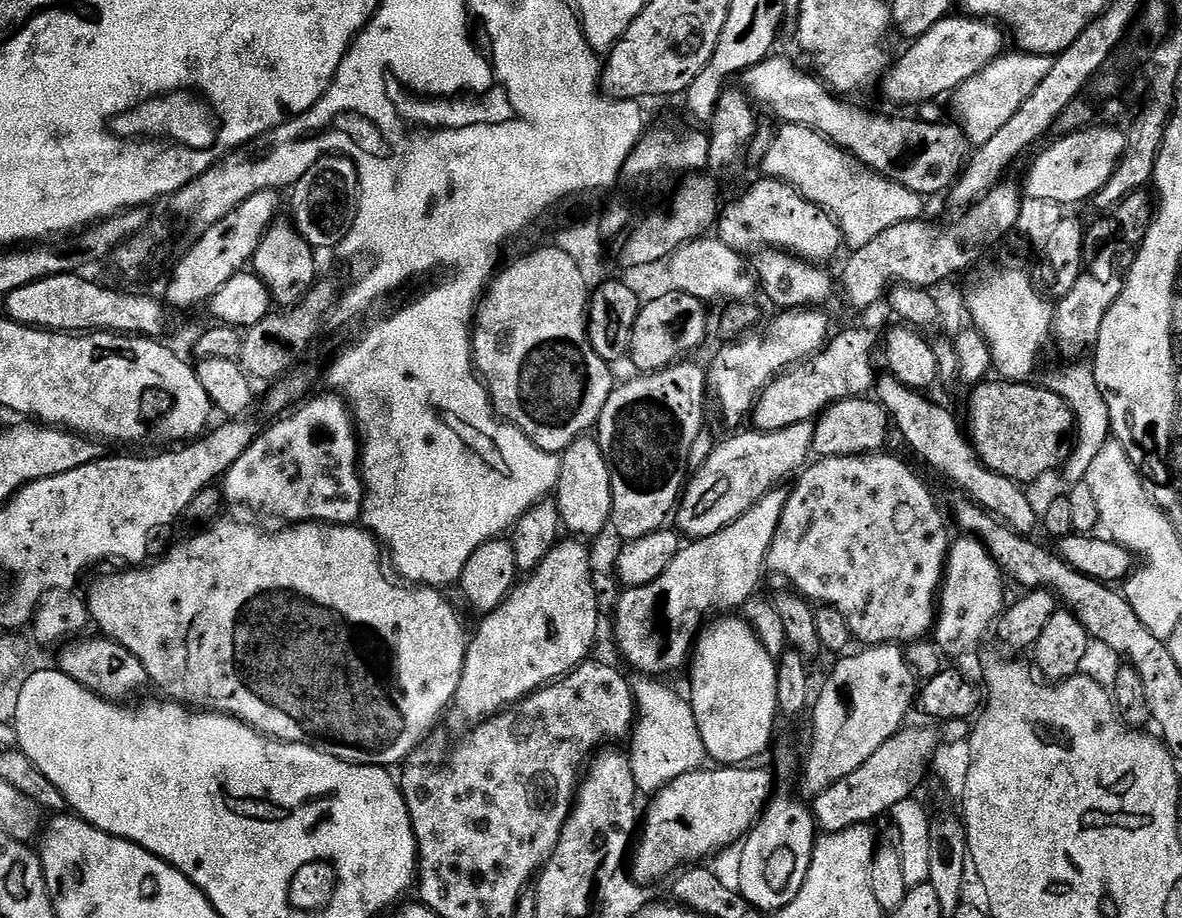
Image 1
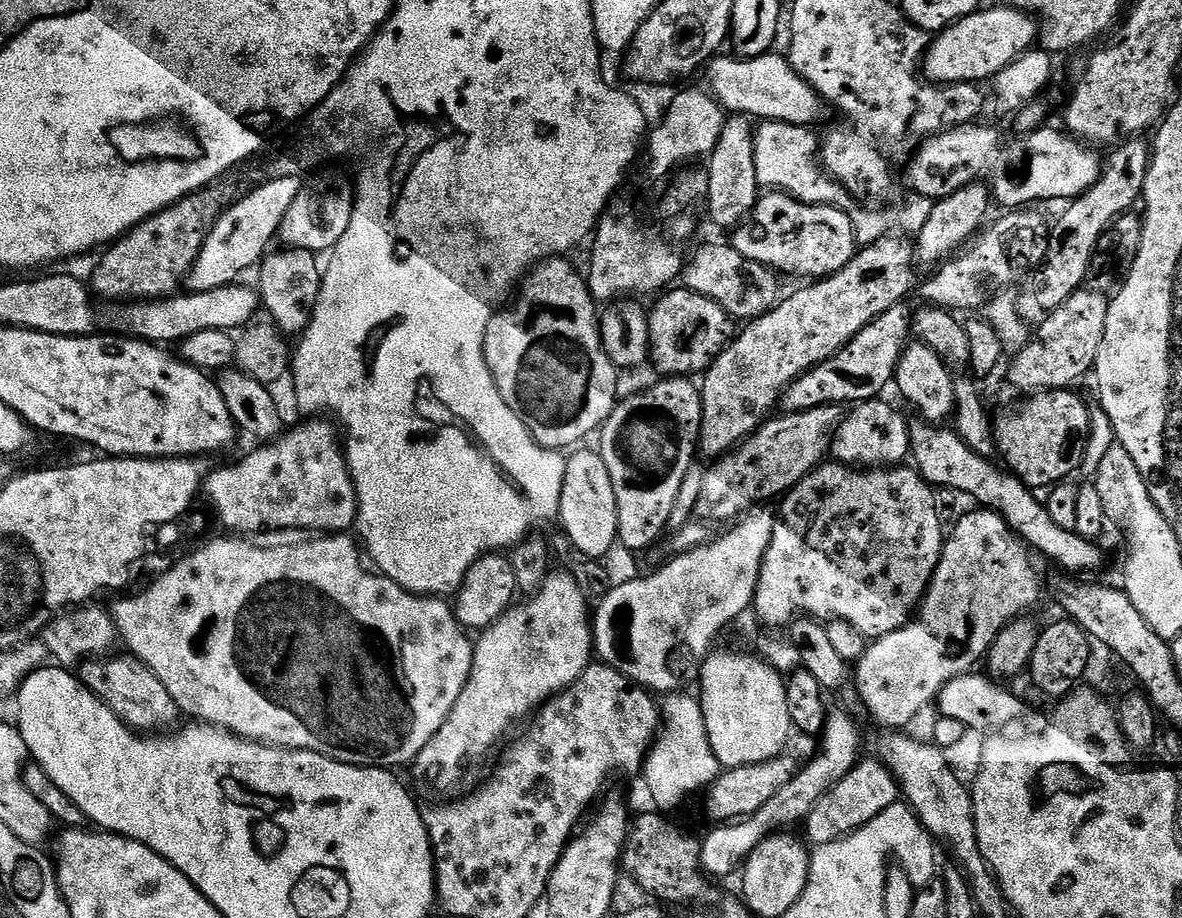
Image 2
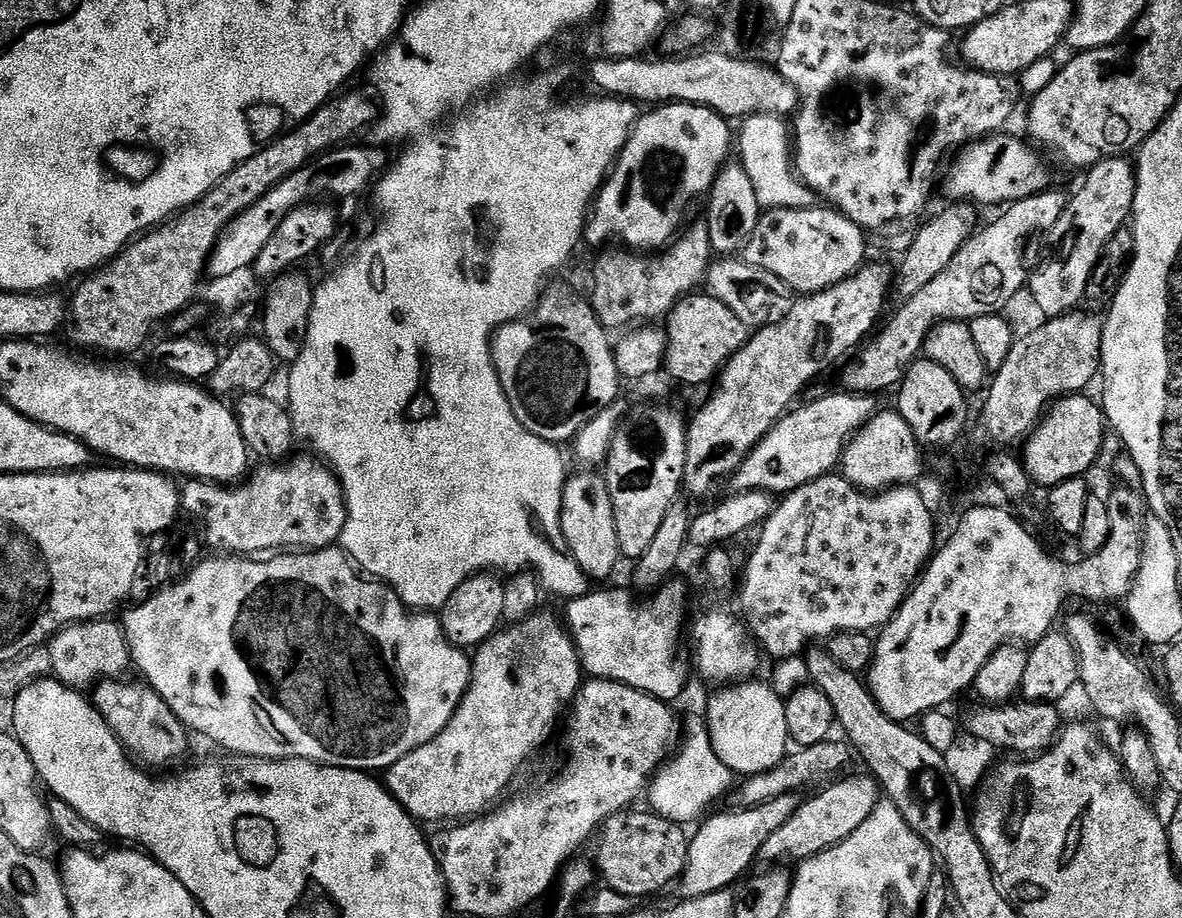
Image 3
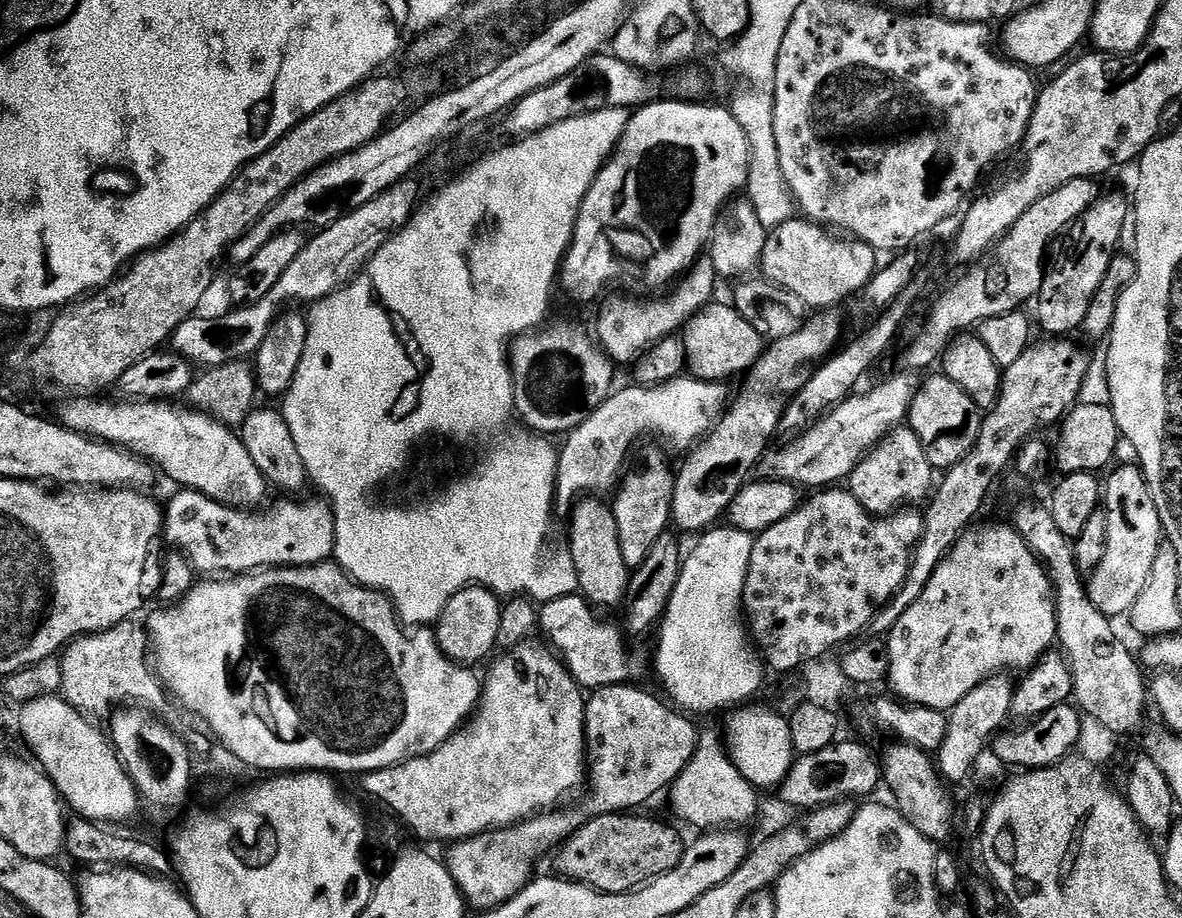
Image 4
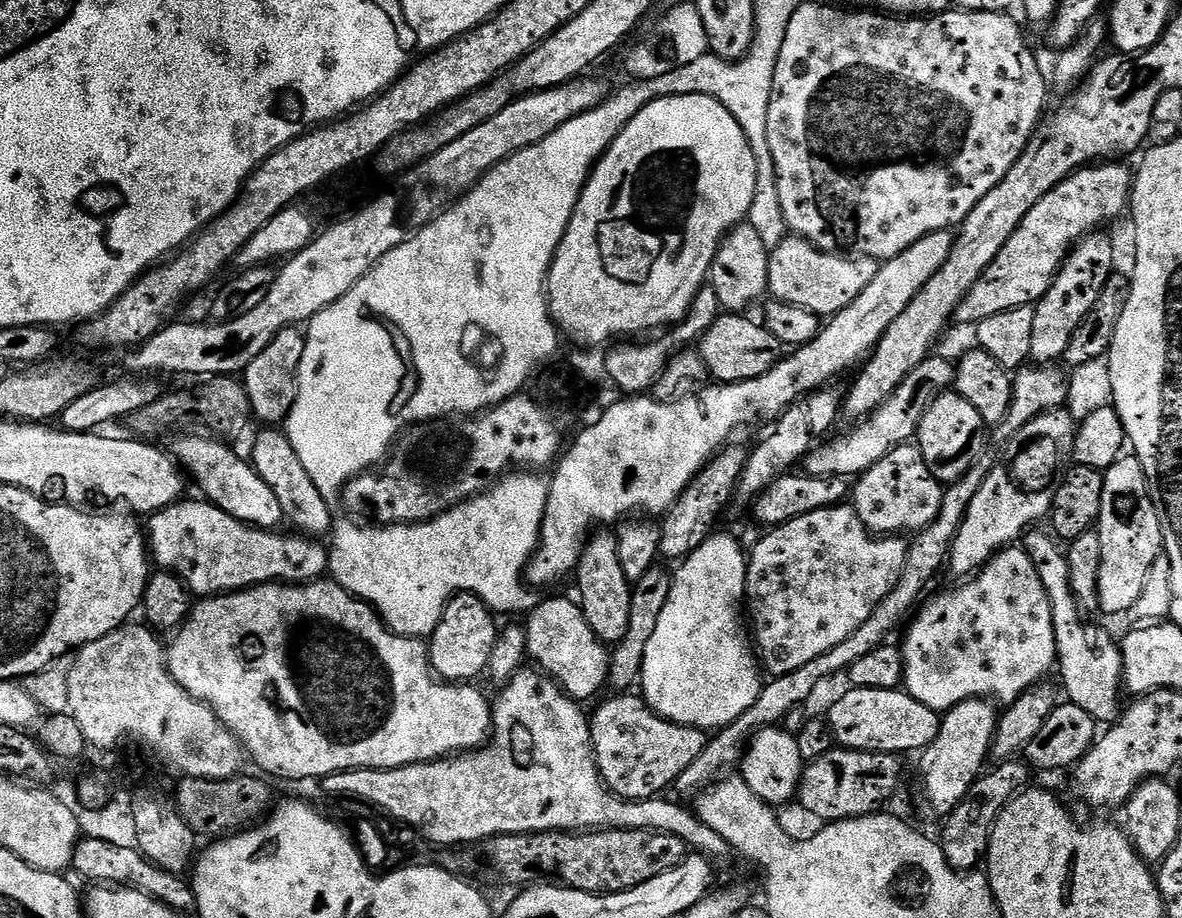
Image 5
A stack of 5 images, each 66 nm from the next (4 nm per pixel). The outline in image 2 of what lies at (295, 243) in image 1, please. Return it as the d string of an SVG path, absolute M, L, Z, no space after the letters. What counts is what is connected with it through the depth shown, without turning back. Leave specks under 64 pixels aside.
M284 248L279 251L265 255L258 265L258 300L263 311L264 308L268 311L267 319L276 331L285 337L296 338L307 330L308 323L312 321L312 309L316 307L316 299L320 293L322 268L319 263L316 265L317 257L306 250Z

